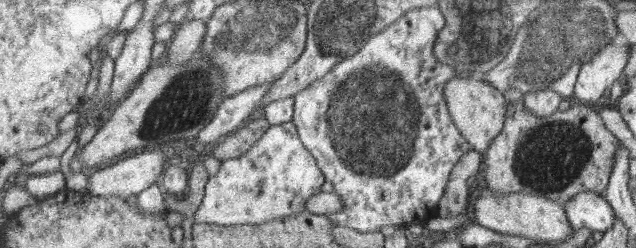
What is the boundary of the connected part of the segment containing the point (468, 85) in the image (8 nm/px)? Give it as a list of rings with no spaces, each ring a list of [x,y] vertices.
[[[472,74],[466,79],[459,75],[447,84],[446,100],[453,121],[461,130],[462,136],[472,145],[475,151],[487,151],[493,142],[505,129],[508,104],[502,91],[489,85],[489,82],[480,80],[478,75]]]

